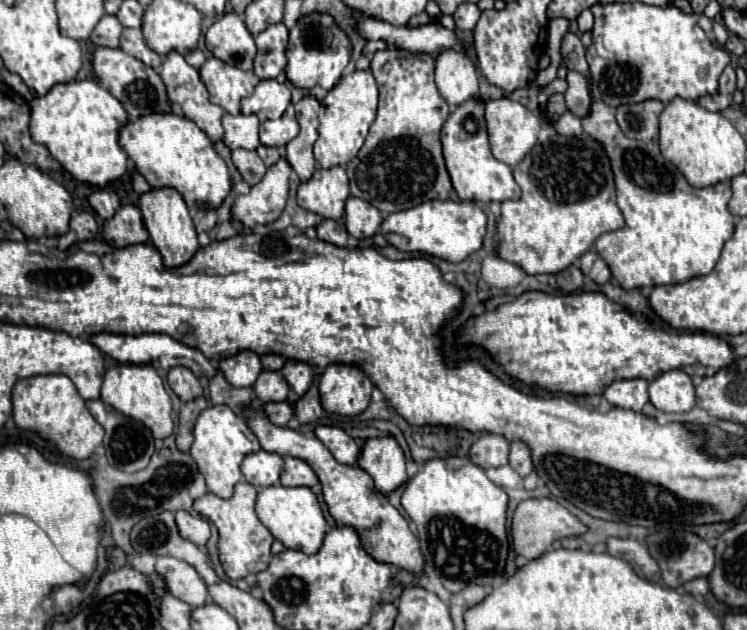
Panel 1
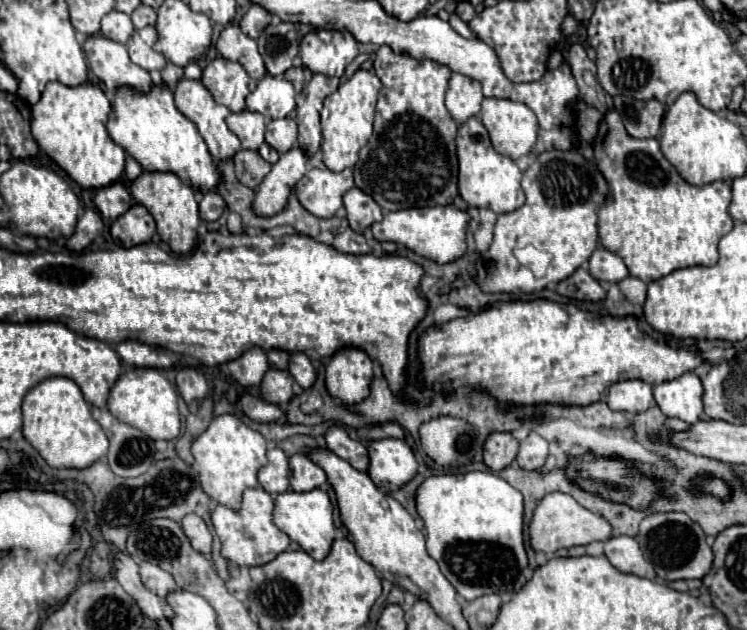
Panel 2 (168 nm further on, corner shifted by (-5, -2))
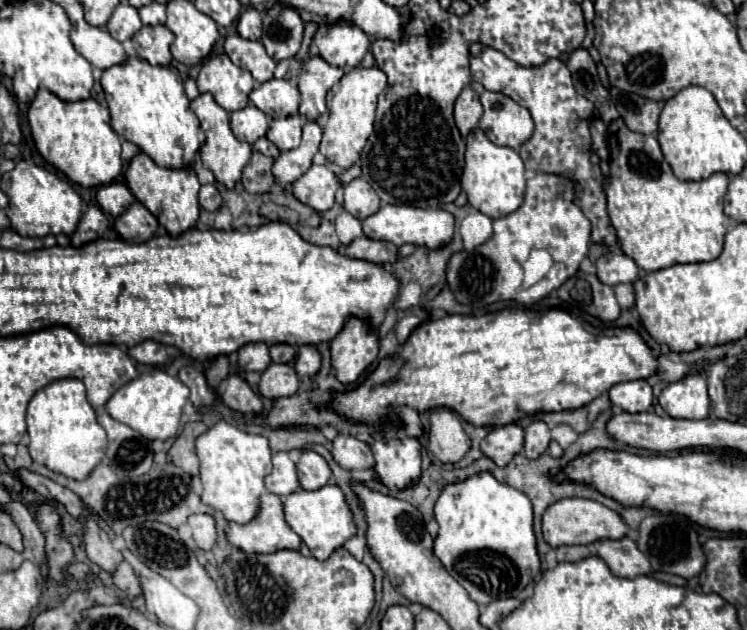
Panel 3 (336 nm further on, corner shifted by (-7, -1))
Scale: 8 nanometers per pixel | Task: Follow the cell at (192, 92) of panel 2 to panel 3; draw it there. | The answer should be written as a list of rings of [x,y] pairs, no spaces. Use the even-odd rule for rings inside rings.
[[[204,93],[200,95],[198,99],[194,99],[190,103],[190,109],[196,113],[198,121],[200,121],[200,127],[206,135],[206,141],[202,143],[200,147],[200,159],[202,159],[202,165],[206,169],[210,169],[216,177],[216,183],[224,185],[226,189],[232,189],[238,181],[240,181],[240,175],[242,175],[242,169],[248,165],[250,161],[250,155],[252,155],[252,147],[248,143],[242,143],[234,137],[232,129],[230,129],[230,123],[228,123],[228,113],[214,101],[214,97],[210,93]]]

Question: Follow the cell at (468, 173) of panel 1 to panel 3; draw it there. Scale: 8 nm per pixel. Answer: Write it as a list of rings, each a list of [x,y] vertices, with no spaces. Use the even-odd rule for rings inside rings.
[[[474,129],[466,137],[466,159],[462,171],[462,189],[468,195],[468,203],[490,219],[504,217],[516,211],[524,201],[524,161],[512,147],[494,145],[482,129]]]

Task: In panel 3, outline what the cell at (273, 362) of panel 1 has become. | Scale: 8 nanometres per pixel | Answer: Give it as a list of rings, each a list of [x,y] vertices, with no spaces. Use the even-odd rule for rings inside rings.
[[[278,343],[270,347],[270,357],[272,361],[280,361],[280,363],[292,363],[296,357],[296,347],[288,345],[288,343]]]

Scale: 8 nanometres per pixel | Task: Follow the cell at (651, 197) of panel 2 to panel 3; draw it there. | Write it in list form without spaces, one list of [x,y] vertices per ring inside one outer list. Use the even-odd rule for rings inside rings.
[[[616,119],[608,127],[610,145],[610,177],[604,181],[604,191],[608,197],[608,215],[622,243],[622,251],[636,261],[644,271],[658,271],[676,263],[700,263],[712,261],[722,253],[722,243],[730,219],[724,215],[724,195],[728,189],[728,175],[714,173],[702,181],[682,181],[676,179],[670,165],[658,153],[656,135],[634,133],[626,127],[622,119]]]

